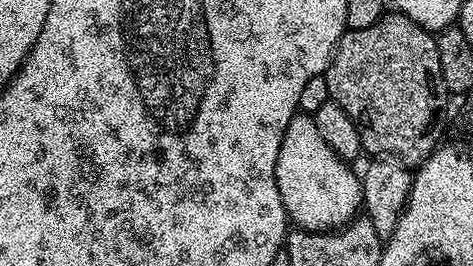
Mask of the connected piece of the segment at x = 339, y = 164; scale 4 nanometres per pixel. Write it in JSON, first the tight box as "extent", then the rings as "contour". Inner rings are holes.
{"extent":[274,113,362,231],"contour":[[[297,113],[290,119],[282,138],[274,176],[277,177],[278,193],[285,205],[288,220],[304,231],[329,231],[351,222],[362,208],[362,180],[349,169],[350,164],[334,154],[317,131],[314,118],[307,113]]]}

